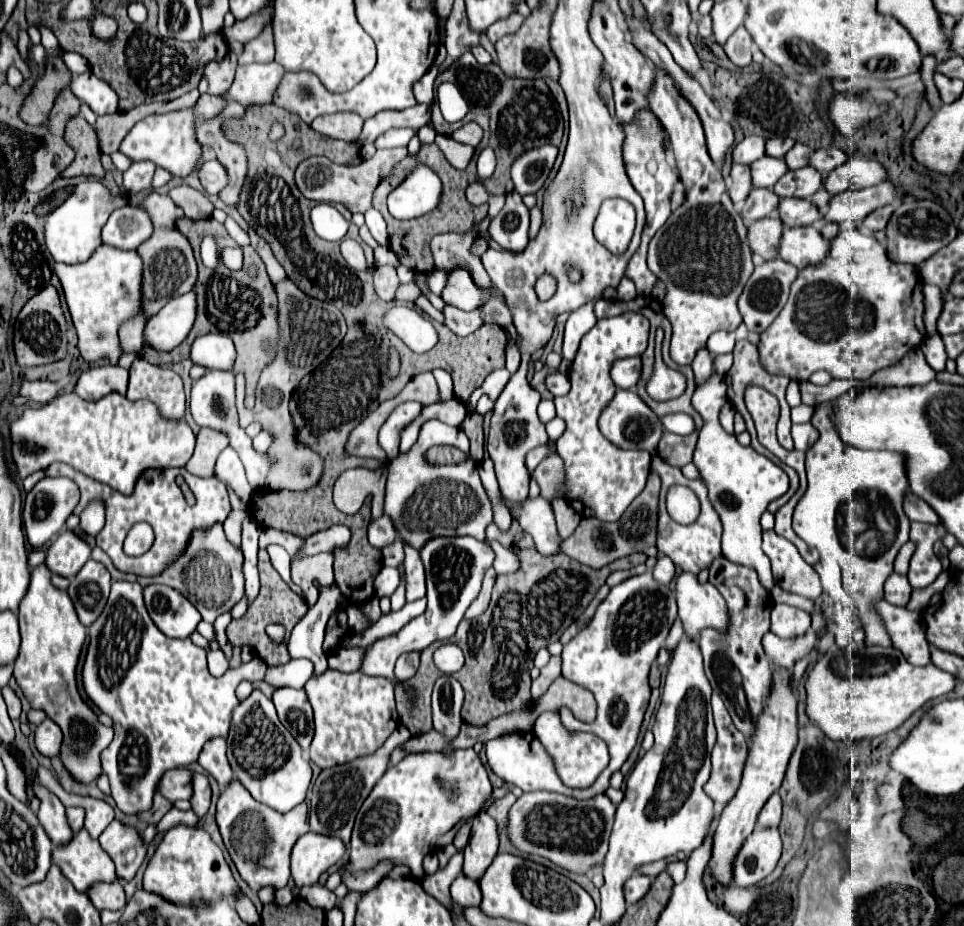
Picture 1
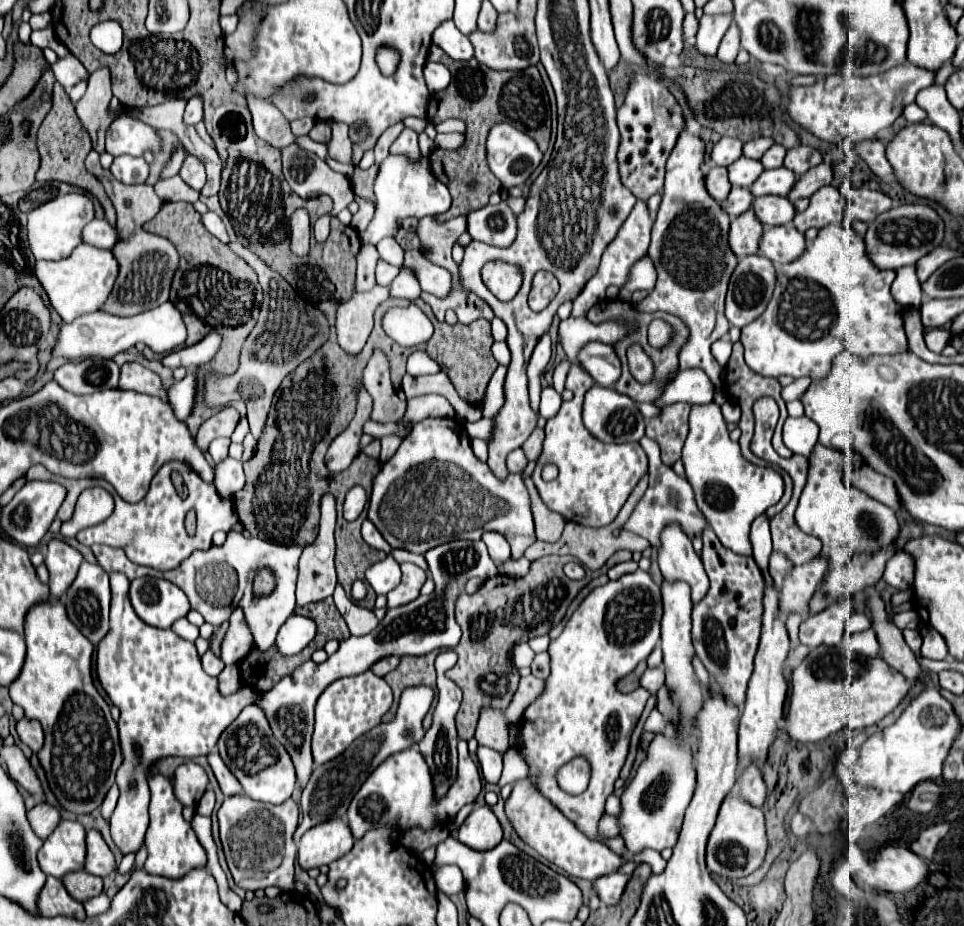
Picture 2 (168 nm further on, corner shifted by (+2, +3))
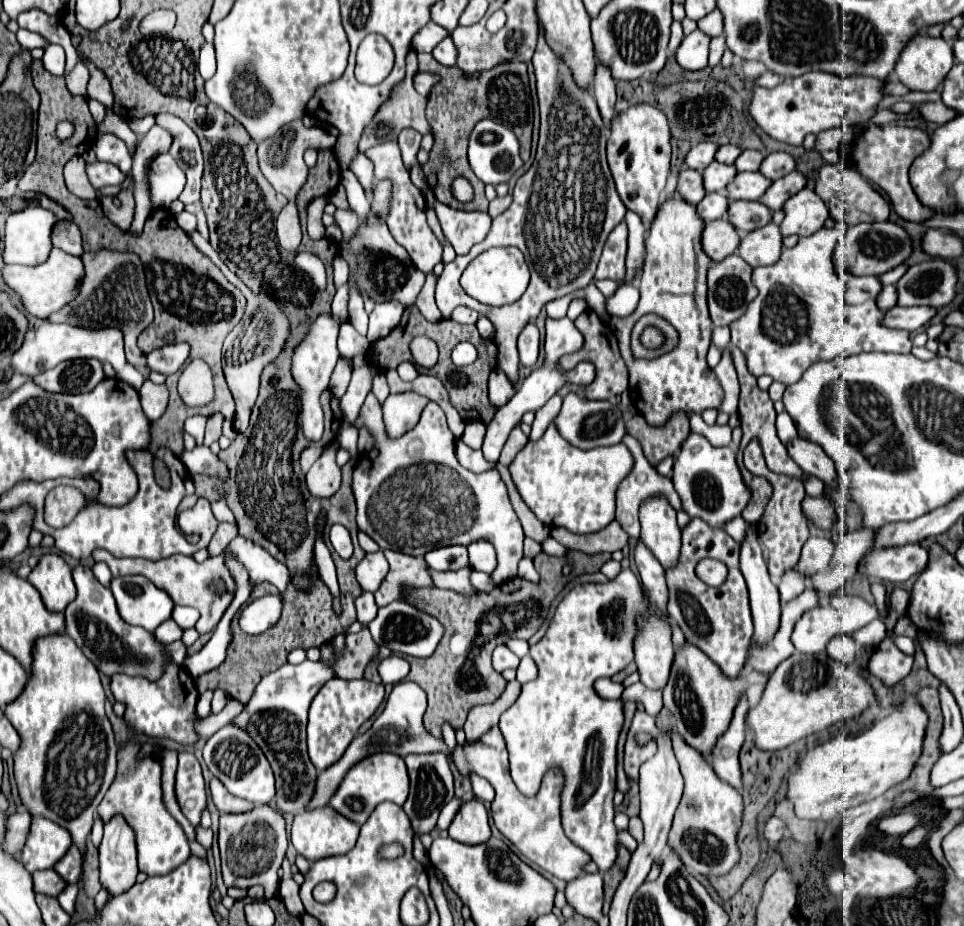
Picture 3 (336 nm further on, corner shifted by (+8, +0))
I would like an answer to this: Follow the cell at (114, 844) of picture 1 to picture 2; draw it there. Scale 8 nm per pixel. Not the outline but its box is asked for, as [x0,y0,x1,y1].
[84,830,116,876]

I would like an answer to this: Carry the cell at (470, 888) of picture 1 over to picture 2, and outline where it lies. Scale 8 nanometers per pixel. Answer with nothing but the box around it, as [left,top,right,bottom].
[432,866,462,896]

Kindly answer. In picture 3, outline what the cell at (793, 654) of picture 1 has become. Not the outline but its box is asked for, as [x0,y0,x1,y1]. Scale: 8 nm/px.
[792,593,878,653]

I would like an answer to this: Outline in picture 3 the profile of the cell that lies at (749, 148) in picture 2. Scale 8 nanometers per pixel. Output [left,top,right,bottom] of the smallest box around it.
[716,145,742,165]

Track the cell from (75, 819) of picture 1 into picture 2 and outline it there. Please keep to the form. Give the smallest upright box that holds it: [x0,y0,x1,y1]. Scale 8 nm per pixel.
[28,804,60,838]

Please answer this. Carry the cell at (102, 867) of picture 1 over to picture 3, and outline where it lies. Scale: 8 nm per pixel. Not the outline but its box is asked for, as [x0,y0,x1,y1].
[22,817,72,873]

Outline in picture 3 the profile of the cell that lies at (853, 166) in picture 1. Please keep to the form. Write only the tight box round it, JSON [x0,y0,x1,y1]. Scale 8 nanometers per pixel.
[760,171,806,211]

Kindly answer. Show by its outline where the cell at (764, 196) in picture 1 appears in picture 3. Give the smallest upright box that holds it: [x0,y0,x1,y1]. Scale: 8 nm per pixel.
[698,193,728,221]

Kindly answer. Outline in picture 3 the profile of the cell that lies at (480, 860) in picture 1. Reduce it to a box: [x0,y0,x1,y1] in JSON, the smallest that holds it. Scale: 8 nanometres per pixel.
[450,799,490,845]

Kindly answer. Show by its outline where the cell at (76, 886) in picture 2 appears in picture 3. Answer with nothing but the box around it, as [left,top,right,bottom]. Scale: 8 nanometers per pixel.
[32,869,68,897]

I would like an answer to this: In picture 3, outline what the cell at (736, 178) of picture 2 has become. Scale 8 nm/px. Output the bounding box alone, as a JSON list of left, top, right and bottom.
[702,161,738,193]

